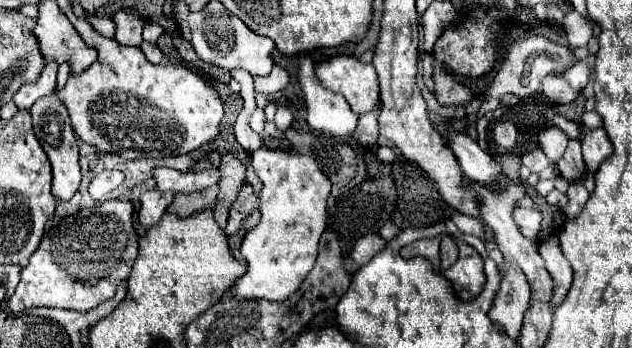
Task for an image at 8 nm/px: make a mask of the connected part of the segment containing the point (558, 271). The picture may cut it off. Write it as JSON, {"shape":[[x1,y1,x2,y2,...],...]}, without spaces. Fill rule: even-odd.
{"shape":[[554,242,554,246,540,246,540,254,546,262,546,270,552,274,556,290,554,290,554,300,552,304,558,306,562,304,562,300,566,298,570,284,572,284,572,268,570,262,566,260,562,248,558,242]]}

